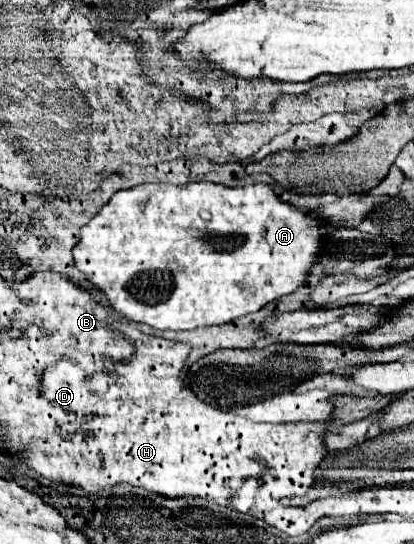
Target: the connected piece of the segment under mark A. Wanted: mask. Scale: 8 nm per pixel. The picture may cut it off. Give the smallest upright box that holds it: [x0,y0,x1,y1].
[74,183,328,329]

